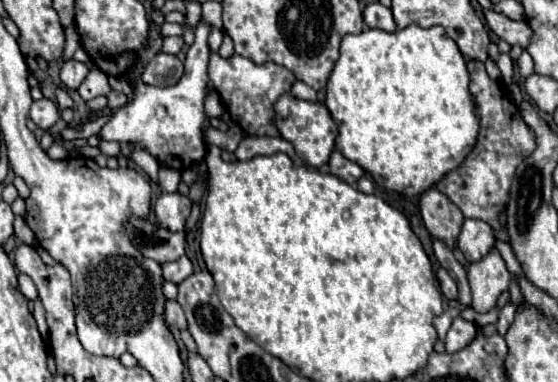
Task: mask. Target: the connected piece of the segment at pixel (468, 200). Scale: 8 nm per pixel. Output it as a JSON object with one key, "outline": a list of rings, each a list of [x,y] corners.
{"outline":[[[465,57],[465,61],[471,77],[469,91],[473,95],[475,113],[479,115],[481,125],[479,139],[477,147],[473,147],[473,151],[465,157],[465,161],[457,169],[449,171],[435,187],[461,209],[463,217],[487,221],[495,229],[495,235],[507,241],[507,231],[501,229],[497,213],[501,211],[503,205],[507,205],[509,187],[517,165],[535,151],[537,139],[533,129],[523,121],[517,105],[505,95],[505,89],[487,75],[485,65],[471,57]]]}

